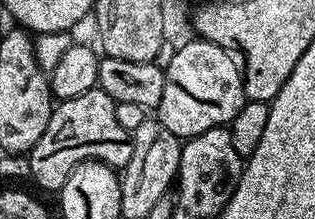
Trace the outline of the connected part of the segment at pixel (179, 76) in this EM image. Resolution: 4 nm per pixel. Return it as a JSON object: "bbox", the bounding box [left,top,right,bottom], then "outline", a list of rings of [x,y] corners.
{"bbox":[155,39,247,138],"outline":[[[192,39],[174,51],[171,62],[164,68],[163,98],[155,109],[156,119],[167,126],[171,134],[182,138],[226,127],[247,102],[241,69],[234,53],[210,40]]]}

